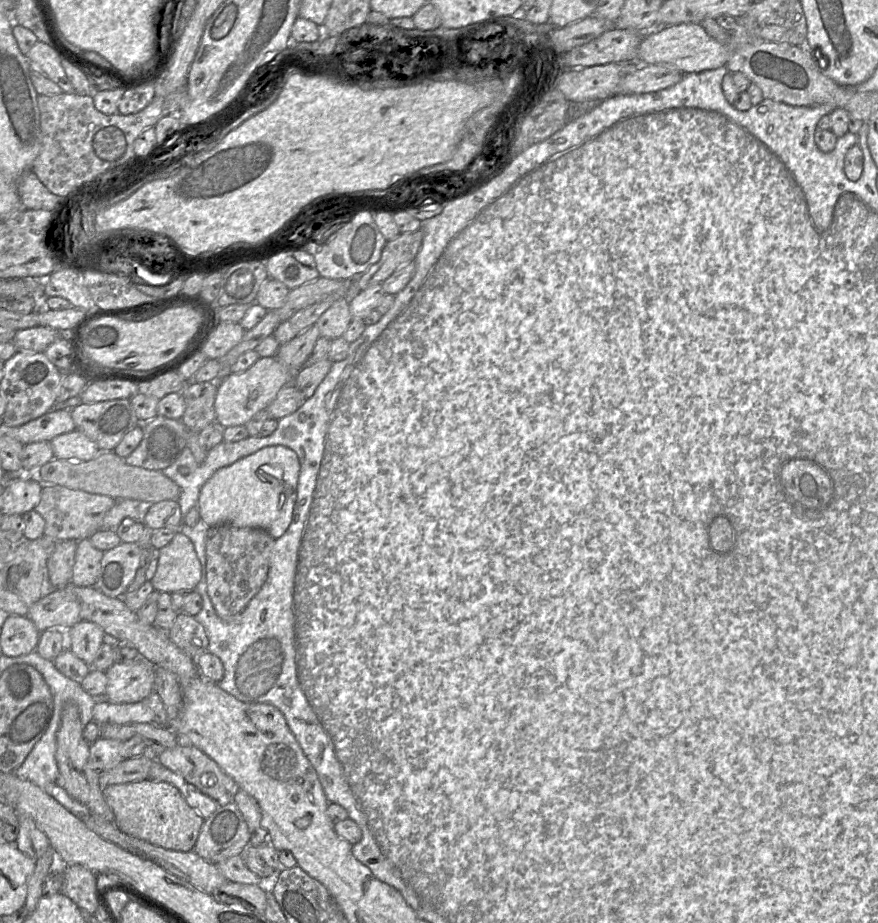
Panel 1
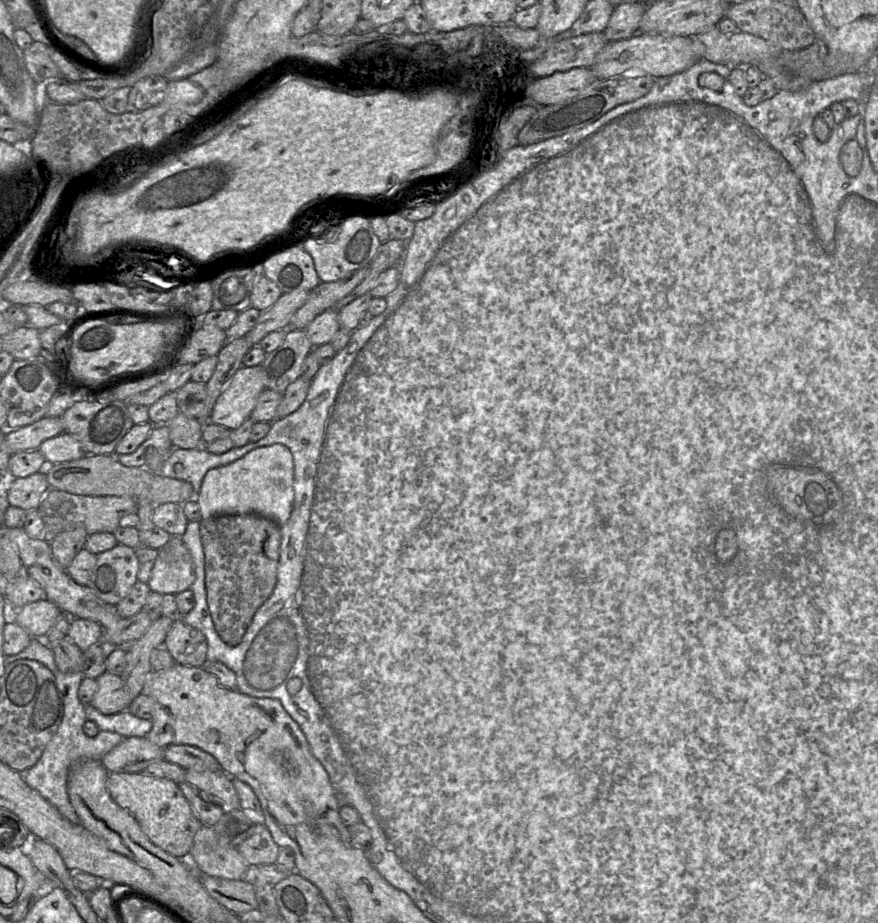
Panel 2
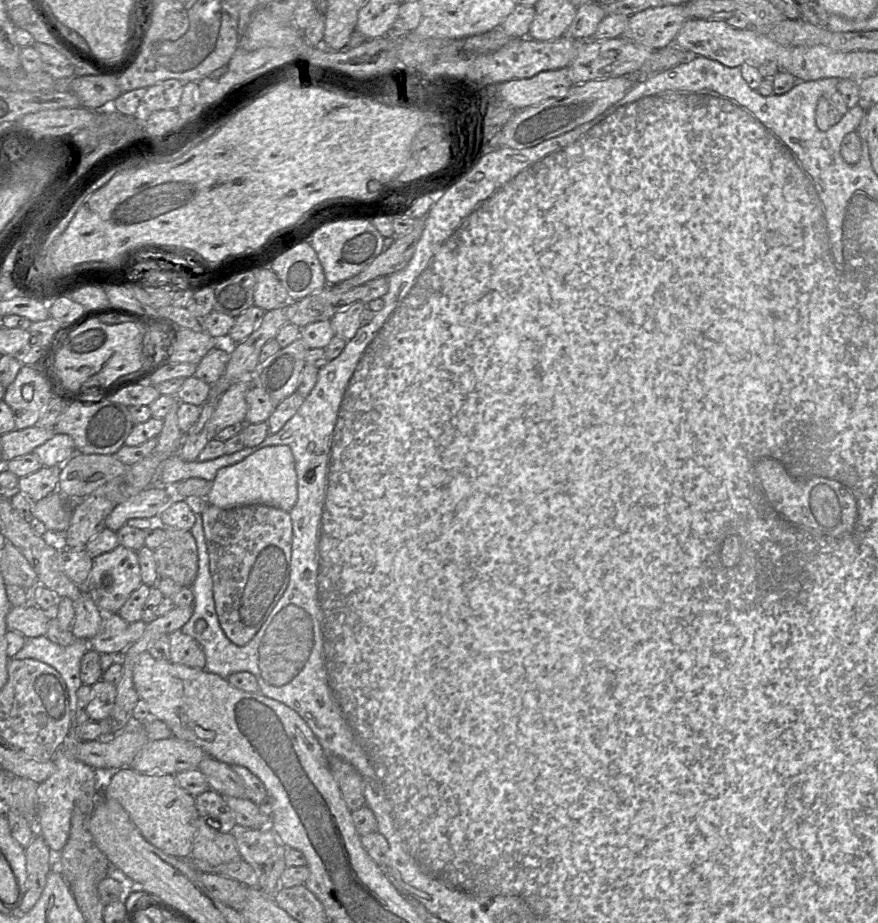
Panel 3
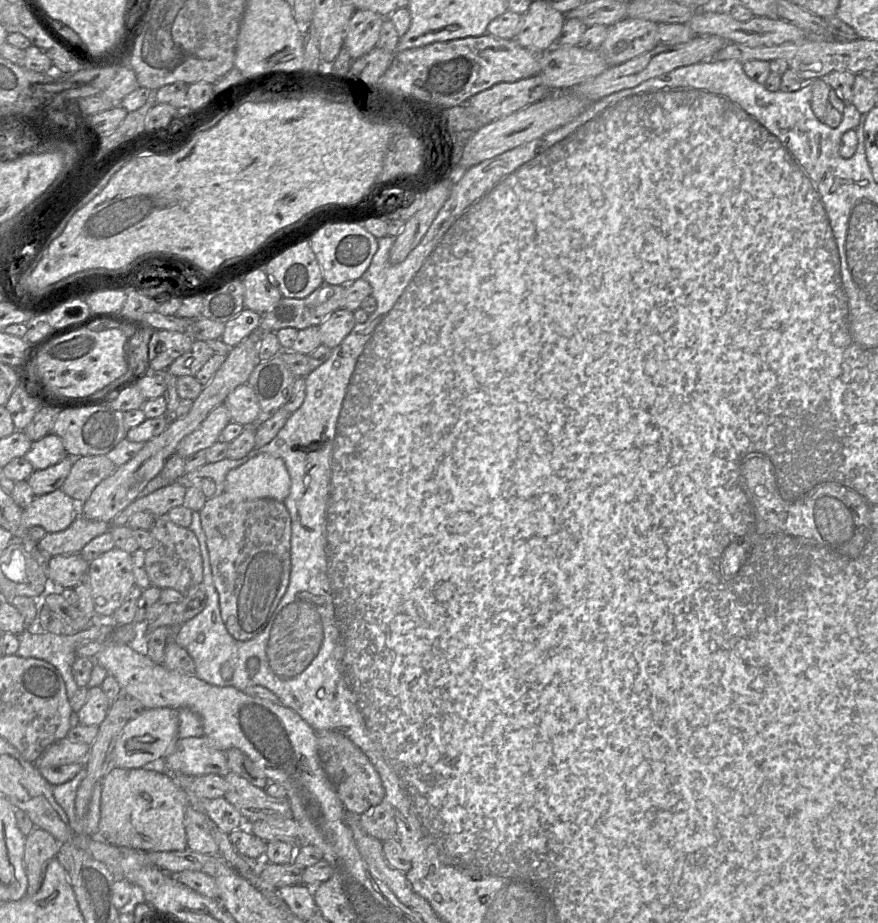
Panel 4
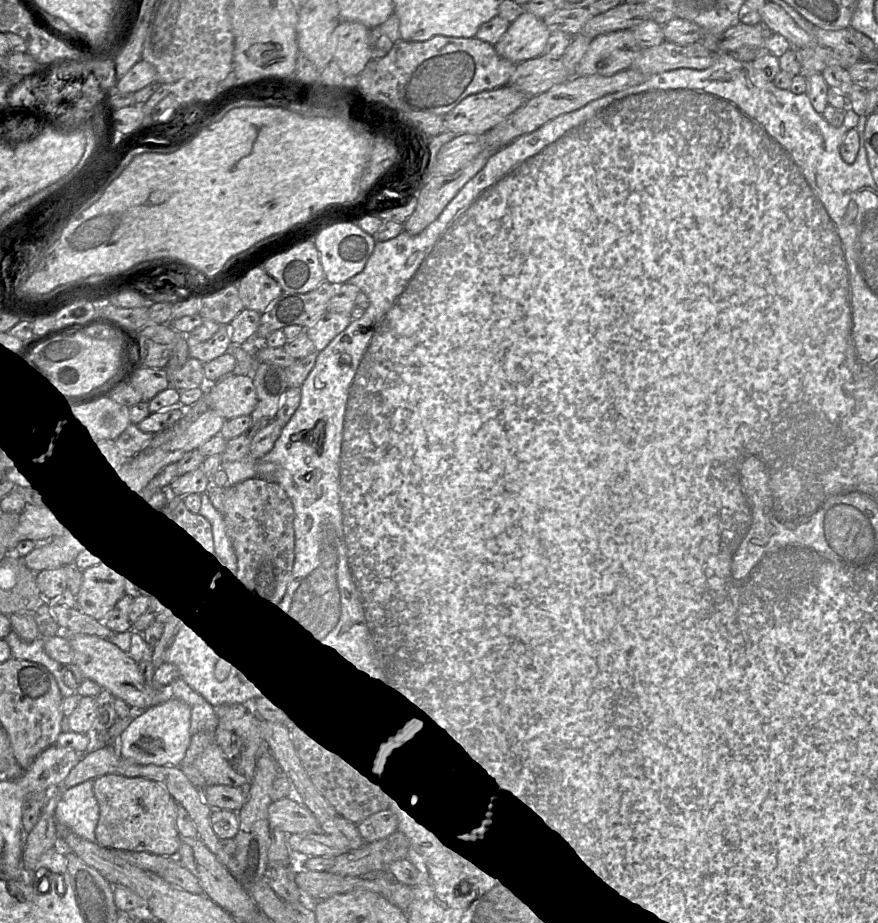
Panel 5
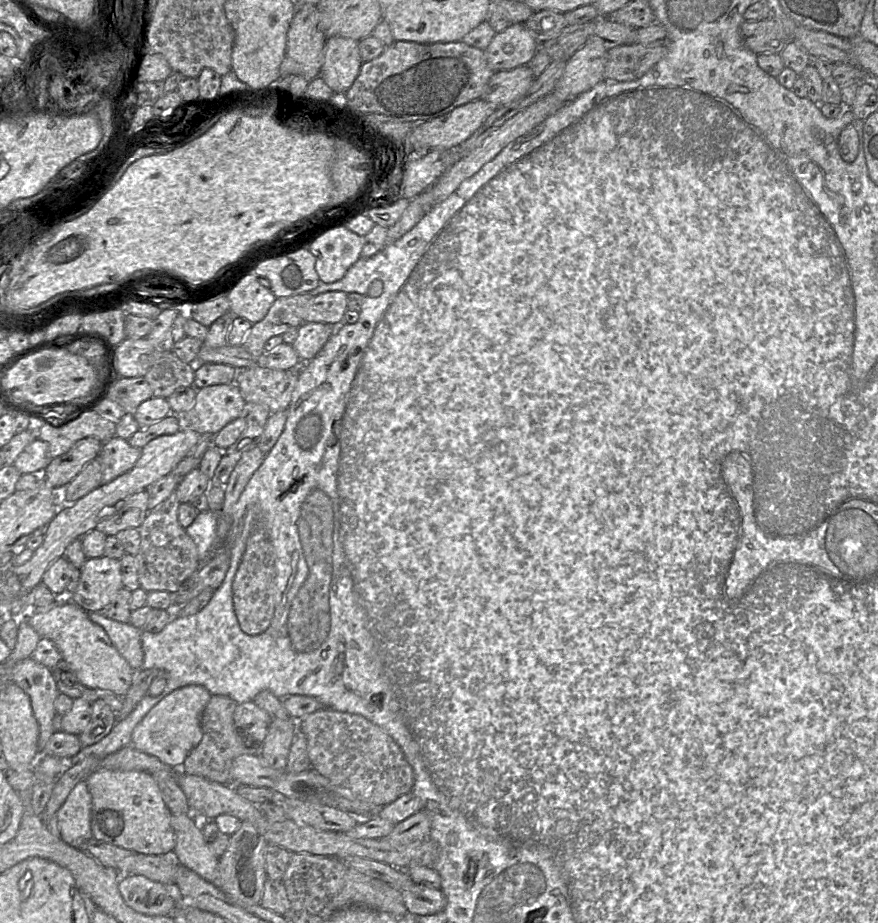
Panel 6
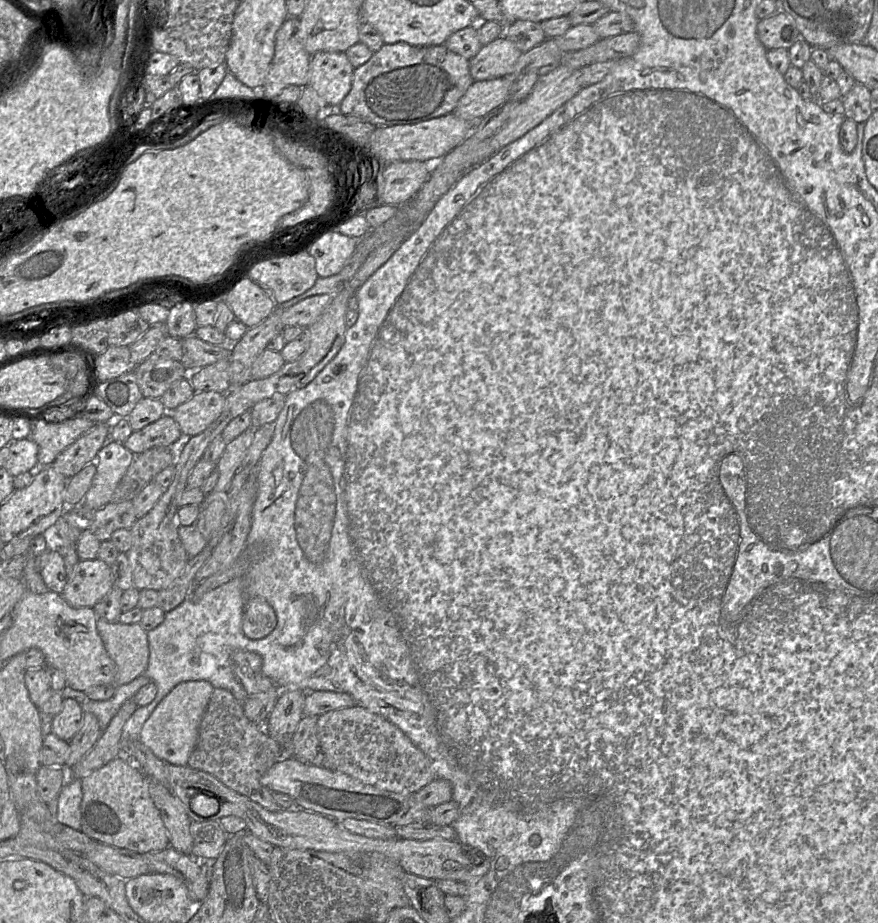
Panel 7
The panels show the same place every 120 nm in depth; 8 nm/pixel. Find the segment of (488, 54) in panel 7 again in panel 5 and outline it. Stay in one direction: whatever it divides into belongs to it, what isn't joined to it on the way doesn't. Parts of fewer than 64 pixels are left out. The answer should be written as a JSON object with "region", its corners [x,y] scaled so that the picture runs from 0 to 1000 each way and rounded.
{"region":[[[597,12],[580,27],[563,53],[571,63],[590,69],[616,61],[628,36],[616,21]]]}

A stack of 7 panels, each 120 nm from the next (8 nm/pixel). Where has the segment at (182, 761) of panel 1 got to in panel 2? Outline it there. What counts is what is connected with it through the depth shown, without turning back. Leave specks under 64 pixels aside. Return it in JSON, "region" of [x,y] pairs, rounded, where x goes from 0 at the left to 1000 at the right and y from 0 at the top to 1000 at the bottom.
{"region":[[[212,833],[211,845],[232,867],[251,872],[255,880],[274,875],[265,843],[255,834]]]}

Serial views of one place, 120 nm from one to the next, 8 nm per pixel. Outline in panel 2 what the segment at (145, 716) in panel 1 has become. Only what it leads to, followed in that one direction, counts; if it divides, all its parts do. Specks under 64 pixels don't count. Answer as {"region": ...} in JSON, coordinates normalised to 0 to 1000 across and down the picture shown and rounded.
{"region":[[[101,763],[97,771],[99,780],[108,782],[115,792],[131,793],[140,800],[166,797],[174,787],[173,780],[158,778],[148,769],[120,775]]]}

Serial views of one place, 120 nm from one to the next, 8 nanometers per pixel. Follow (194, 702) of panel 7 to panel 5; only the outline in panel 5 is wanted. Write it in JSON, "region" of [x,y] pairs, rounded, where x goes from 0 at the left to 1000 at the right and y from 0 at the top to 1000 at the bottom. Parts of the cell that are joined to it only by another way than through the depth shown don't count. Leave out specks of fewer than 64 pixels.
{"region":[[[195,756],[159,770],[134,801],[137,818],[157,828],[205,830],[219,801],[216,765],[204,757]]]}

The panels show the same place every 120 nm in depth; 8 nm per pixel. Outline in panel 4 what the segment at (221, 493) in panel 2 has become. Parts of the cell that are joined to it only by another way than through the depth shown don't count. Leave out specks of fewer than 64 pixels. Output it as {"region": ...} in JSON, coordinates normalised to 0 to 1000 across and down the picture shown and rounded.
{"region":[[[296,491],[260,511],[255,532],[278,542],[311,541],[322,544],[330,529],[330,515],[323,499]]]}

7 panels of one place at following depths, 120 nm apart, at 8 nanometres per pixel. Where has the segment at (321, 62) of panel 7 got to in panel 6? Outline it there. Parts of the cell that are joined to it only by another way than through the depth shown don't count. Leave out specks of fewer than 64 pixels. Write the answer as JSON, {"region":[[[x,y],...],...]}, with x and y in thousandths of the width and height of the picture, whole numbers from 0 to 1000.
{"region":[[[379,39],[371,43],[364,83],[382,101],[394,101],[407,85],[412,65],[409,44]]]}

